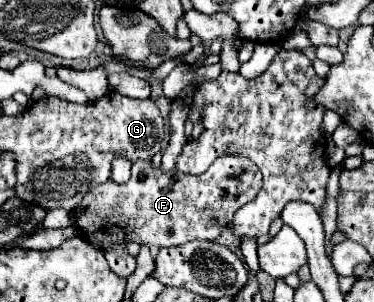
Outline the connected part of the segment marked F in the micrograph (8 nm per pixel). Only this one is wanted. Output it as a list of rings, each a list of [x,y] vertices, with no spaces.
[[[221,156],[199,176],[179,172],[177,168],[163,172],[151,160],[135,160],[129,182],[115,184],[107,180],[87,192],[83,202],[73,210],[73,226],[81,230],[91,246],[103,252],[127,242],[147,244],[153,250],[191,240],[213,242],[231,224],[235,212],[255,200],[263,184],[261,178],[259,168],[243,156]]]

